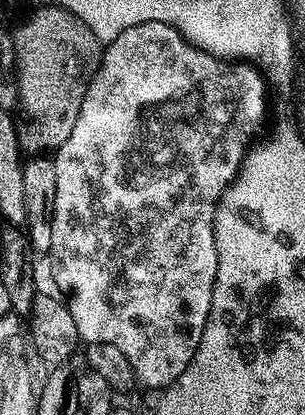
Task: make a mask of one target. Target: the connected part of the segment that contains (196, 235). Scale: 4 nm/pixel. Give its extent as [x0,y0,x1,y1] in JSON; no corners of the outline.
[49,21,268,389]

